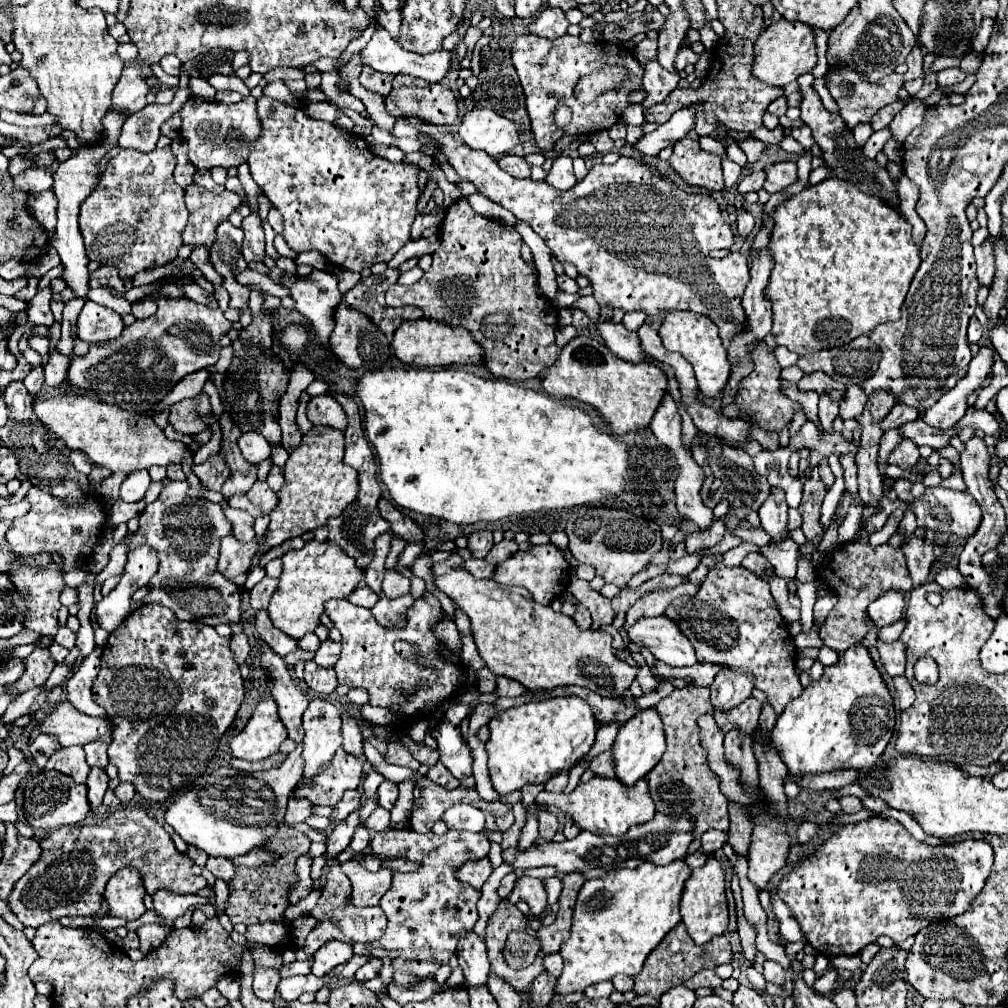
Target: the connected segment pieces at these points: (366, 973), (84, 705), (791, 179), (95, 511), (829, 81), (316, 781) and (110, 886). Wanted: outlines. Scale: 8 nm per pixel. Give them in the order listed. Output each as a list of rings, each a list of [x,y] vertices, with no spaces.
[[[370,958],[368,964],[364,964],[358,972],[356,972],[356,980],[358,982],[366,982],[366,980],[372,980],[380,974],[380,968],[382,968],[382,960],[376,960],[376,958]]]
[[[96,646],[94,652],[82,660],[80,668],[66,680],[66,698],[72,702],[72,706],[76,710],[80,710],[88,716],[110,720],[106,710],[102,706],[98,706],[92,698],[92,684],[100,670],[100,652],[102,652],[102,648]]]
[[[778,162],[778,164],[766,166],[764,172],[768,174],[768,182],[764,184],[764,190],[768,194],[780,192],[798,180],[798,168],[794,162]]]
[[[32,486],[28,492],[28,500],[32,510],[14,520],[14,528],[6,534],[8,544],[20,556],[32,556],[40,550],[44,552],[60,552],[64,556],[64,568],[74,568],[80,564],[82,558],[90,558],[96,542],[102,536],[102,524],[106,520],[106,512],[98,502],[88,502],[78,508],[68,508],[64,502],[52,498],[44,490]]]
[[[840,66],[840,68],[832,68],[826,76],[826,86],[832,94],[832,98],[836,100],[836,104],[840,106],[840,116],[848,122],[848,128],[856,128],[860,122],[870,122],[870,118],[882,108],[888,106],[892,102],[898,100],[898,90],[904,84],[904,78],[898,74],[890,74],[888,78],[882,78],[876,84],[864,82],[864,78],[860,78],[860,74],[848,66]]]
[[[338,748],[332,762],[310,780],[312,784],[302,786],[302,782],[298,782],[294,798],[306,798],[320,806],[334,806],[342,798],[344,790],[356,790],[360,786],[364,762],[366,756],[354,756],[344,748]]]
[[[124,868],[116,872],[116,876],[112,876],[110,882],[106,884],[104,896],[110,904],[110,916],[136,920],[146,912],[142,902],[142,898],[146,896],[146,890],[138,870]]]

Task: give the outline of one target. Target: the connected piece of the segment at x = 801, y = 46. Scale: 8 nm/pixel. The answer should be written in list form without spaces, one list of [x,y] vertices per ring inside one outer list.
[[[780,20],[776,24],[770,24],[758,38],[756,46],[754,46],[754,54],[756,54],[756,66],[754,72],[756,78],[760,78],[762,82],[770,84],[770,86],[786,86],[794,80],[798,80],[798,76],[812,72],[812,68],[818,62],[816,56],[816,42],[814,42],[814,28],[802,22],[790,22],[790,20]]]

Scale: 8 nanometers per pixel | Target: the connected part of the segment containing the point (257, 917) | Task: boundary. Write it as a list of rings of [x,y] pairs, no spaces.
[[[280,824],[278,830],[274,832],[274,836],[264,846],[264,850],[274,854],[272,864],[260,866],[258,870],[236,866],[232,882],[230,880],[226,882],[228,890],[230,890],[230,896],[228,896],[224,912],[230,918],[230,922],[232,924],[244,922],[246,926],[250,926],[250,924],[256,924],[256,922],[270,922],[270,920],[278,922],[278,920],[282,920],[284,910],[290,904],[288,902],[288,886],[296,880],[294,862],[300,854],[308,852],[308,846],[310,846],[310,840],[302,832],[296,832],[296,830]]]

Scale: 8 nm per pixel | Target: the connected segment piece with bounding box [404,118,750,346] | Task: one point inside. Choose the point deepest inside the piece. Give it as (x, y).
(639, 240)

